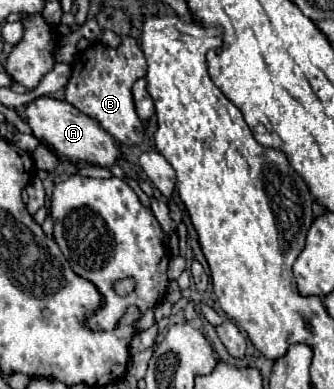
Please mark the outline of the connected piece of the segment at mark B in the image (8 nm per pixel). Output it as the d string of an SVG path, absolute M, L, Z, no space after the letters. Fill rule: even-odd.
M125 37L121 47L117 49L109 49L105 45L93 45L91 49L85 49L81 51L73 63L73 73L71 73L71 79L65 87L65 101L71 103L73 107L77 107L81 113L89 115L91 119L95 119L113 139L117 145L137 145L143 141L143 123L135 111L135 105L133 105L133 95L131 95L131 85L139 79L139 77L145 77L145 71L147 71L147 65L145 65L145 55L141 51L141 47L137 45L135 39L131 37Z

